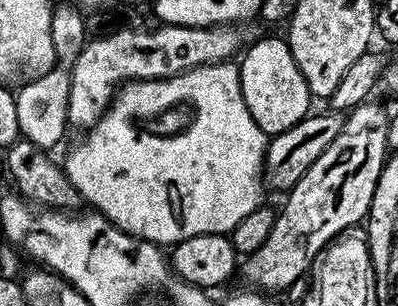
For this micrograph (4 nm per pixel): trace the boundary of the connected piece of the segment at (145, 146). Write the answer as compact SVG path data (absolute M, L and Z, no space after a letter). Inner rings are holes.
M238 63L199 64L196 68L177 74L173 78L165 78L164 80L132 80L116 91L111 105L107 107L103 117L92 128L86 129L84 136L87 137L68 154L67 160L65 159L67 176L73 182L73 186L77 186L77 190L83 195L84 201L94 211L100 212L105 219L111 221L111 223L117 225L119 229L129 235L139 236L143 240L148 240L160 246L174 246L180 244L185 238L193 238L197 234L230 234L233 226L237 226L237 222L241 222L241 218L245 218L245 214L253 214L253 210L257 210L264 203L263 188L265 189L265 177L263 175L263 160L267 156L269 137L267 133L261 130L261 126L257 126L257 122L253 122L253 114L249 114L249 106L245 106L245 98L241 94ZM187 98L199 108L197 110L197 120L195 120L195 124L191 124L189 132L183 132L177 138L157 138L157 136L147 136L143 132L127 132L127 130L111 132L111 124L117 124L117 116L135 116L137 110L139 110L141 116L147 116L147 114L153 114L153 112L161 110L163 106L169 106L173 102L187 100Z

